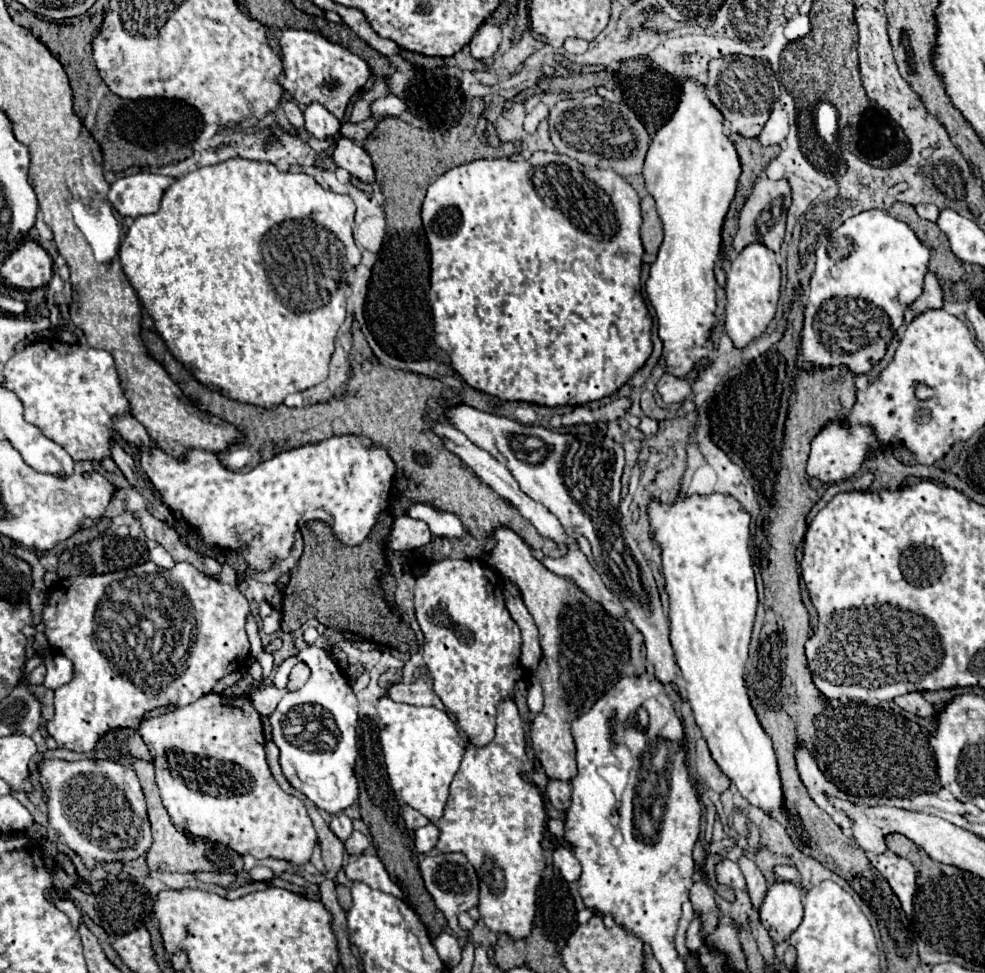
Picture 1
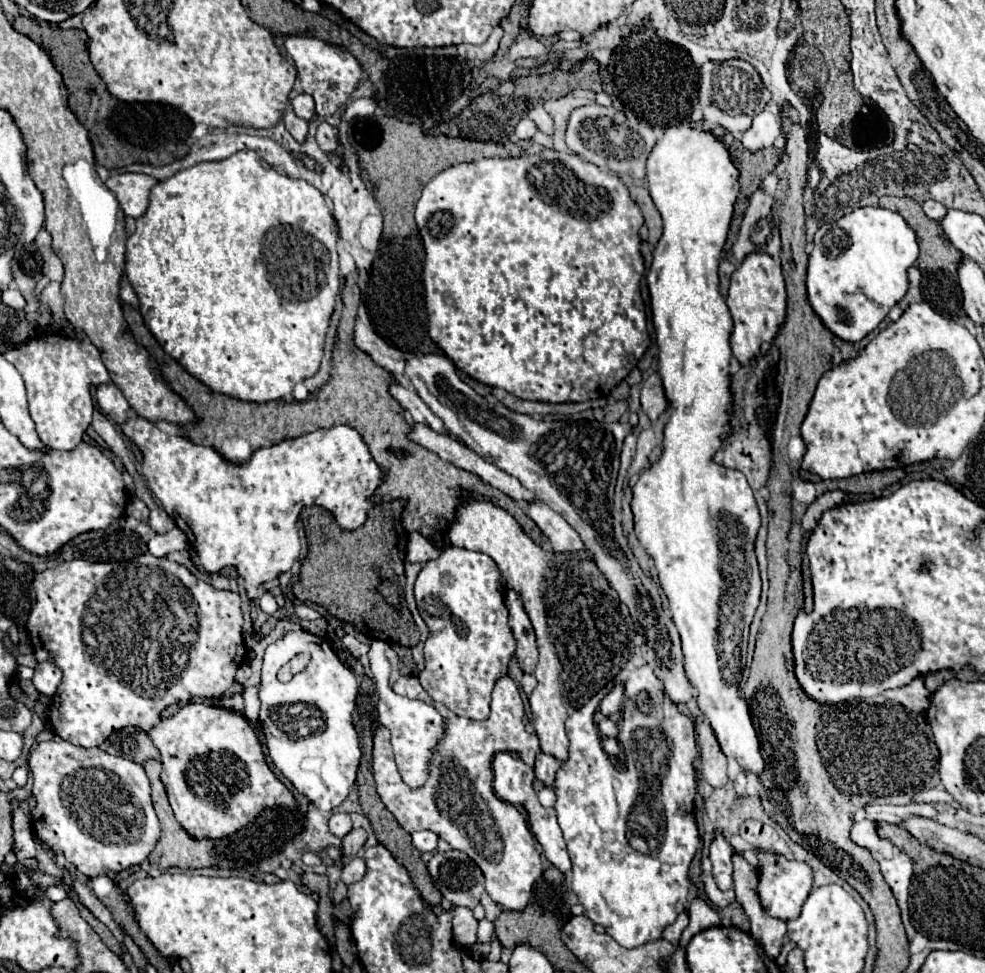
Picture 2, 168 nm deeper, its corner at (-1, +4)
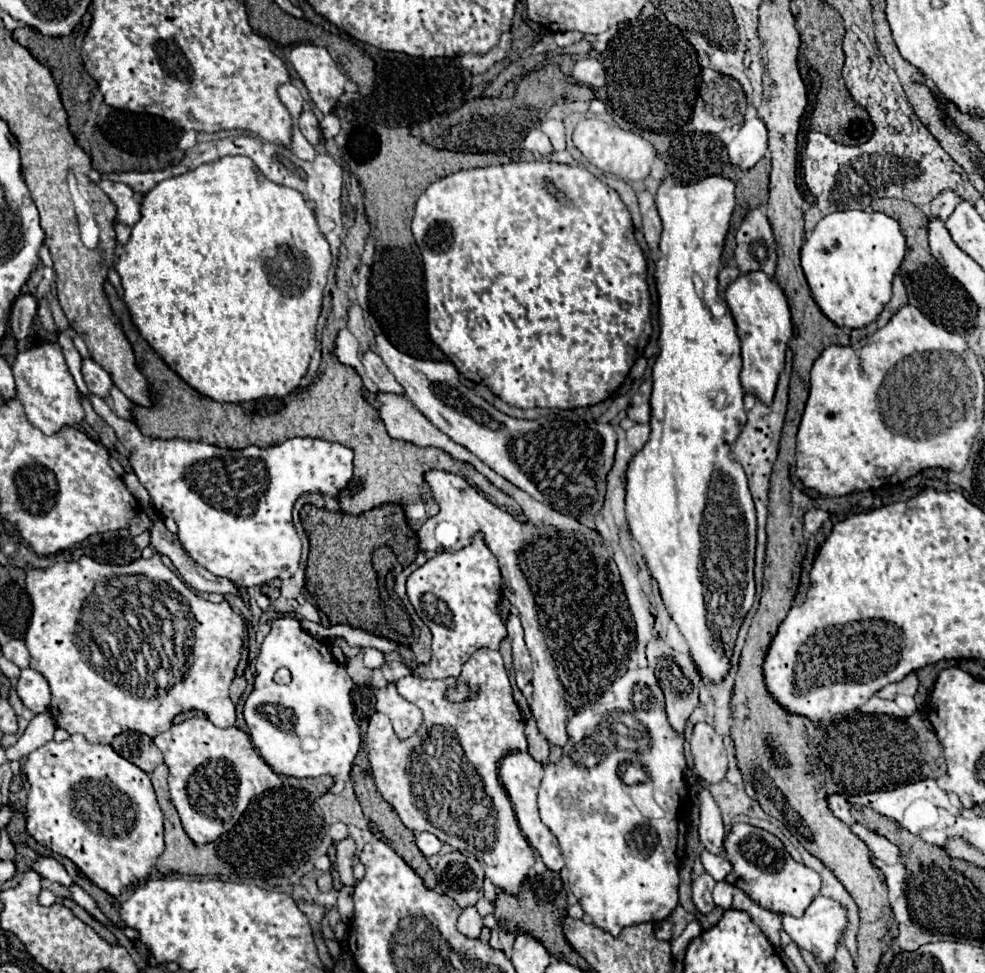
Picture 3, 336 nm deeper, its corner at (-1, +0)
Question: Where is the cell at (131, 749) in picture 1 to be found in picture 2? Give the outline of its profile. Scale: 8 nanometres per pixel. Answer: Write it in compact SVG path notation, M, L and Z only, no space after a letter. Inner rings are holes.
M127 726L127 728L115 732L113 736L109 736L105 740L105 744L101 748L109 754L129 758L137 764L145 764L145 760L151 760L151 758L159 760L159 752L153 746L153 742L149 740L147 732L143 732L135 726Z

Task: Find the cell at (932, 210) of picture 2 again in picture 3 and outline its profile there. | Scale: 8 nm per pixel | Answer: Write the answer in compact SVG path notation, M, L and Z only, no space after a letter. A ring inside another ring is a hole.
M941 192L939 196L931 200L929 206L931 206L933 216L941 216L941 220L947 220L959 202L961 198L955 192Z

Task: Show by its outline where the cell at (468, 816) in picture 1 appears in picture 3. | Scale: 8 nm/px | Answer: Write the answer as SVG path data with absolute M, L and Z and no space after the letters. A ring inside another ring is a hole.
M479 648L465 662L457 678L423 680L417 676L405 676L397 682L397 690L409 702L419 704L423 712L423 724L413 736L399 740L391 728L391 722L384 714L375 712L370 717L365 748L369 752L369 762L371 762L377 790L395 808L401 822L409 830L431 832L441 842L451 844L461 854L475 856L481 862L485 876L497 886L497 890L517 894L521 882L525 880L529 868L535 862L535 856L533 856L533 848L521 834L509 796L497 778L497 768L501 758L517 750L521 752L527 750L527 740L523 734L523 718L513 700L513 688L507 670L503 666L501 654L497 650ZM455 686L467 686L473 692L471 698L465 702L451 702L447 698L447 690Z

